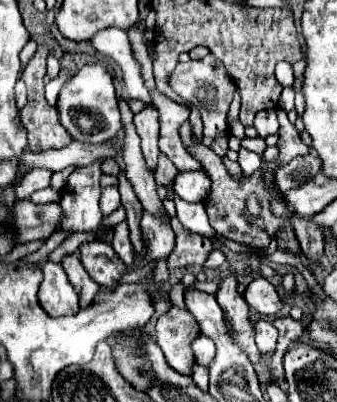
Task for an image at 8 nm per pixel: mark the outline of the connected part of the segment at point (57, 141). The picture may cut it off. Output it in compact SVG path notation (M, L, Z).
M38 44L36 54L30 58L30 62L26 64L26 68L22 70L22 80L28 86L28 104L20 110L20 118L28 130L28 142L30 142L30 150L34 152L44 152L50 148L64 148L70 144L70 134L62 128L60 120L58 120L58 112L54 106L50 106L44 98L44 74L46 74L46 56L48 56L48 46L46 44Z

